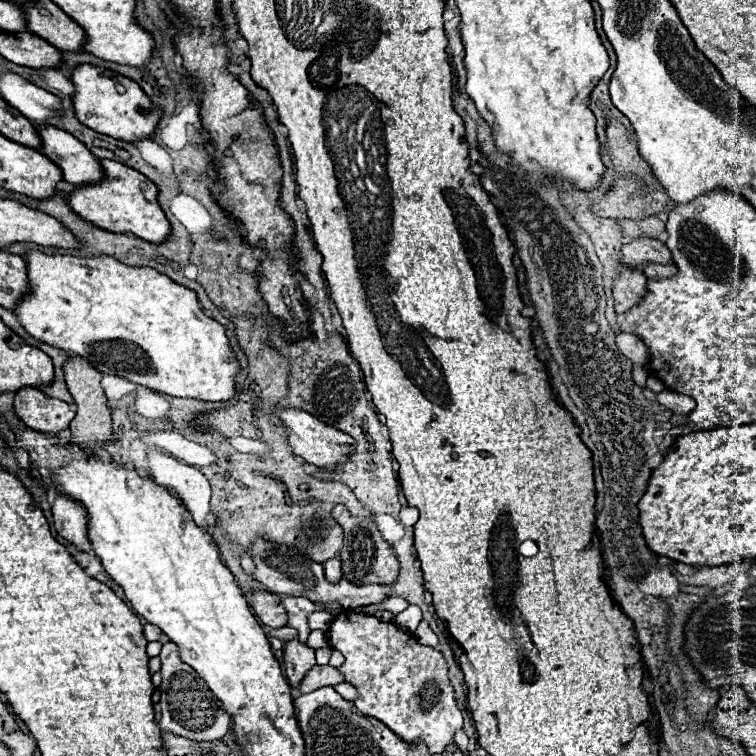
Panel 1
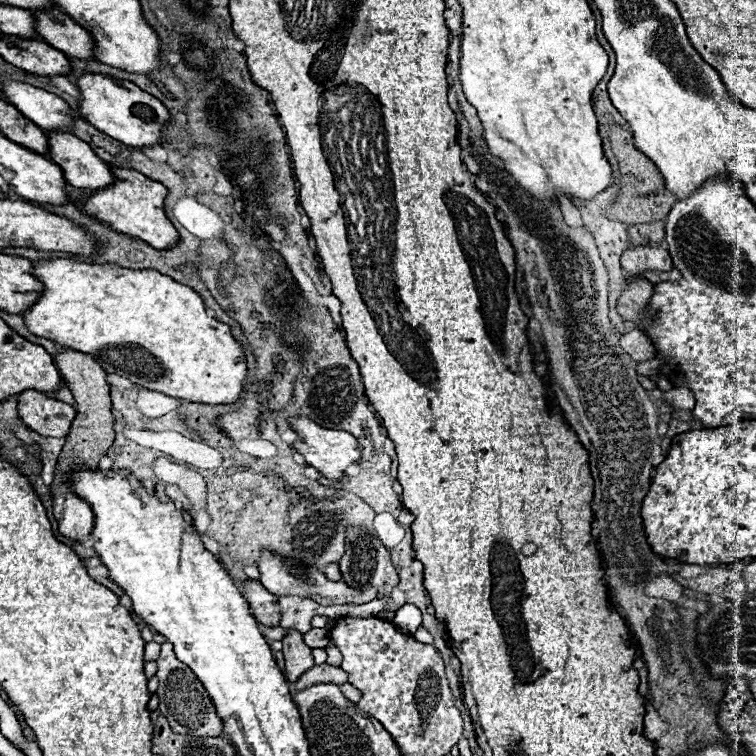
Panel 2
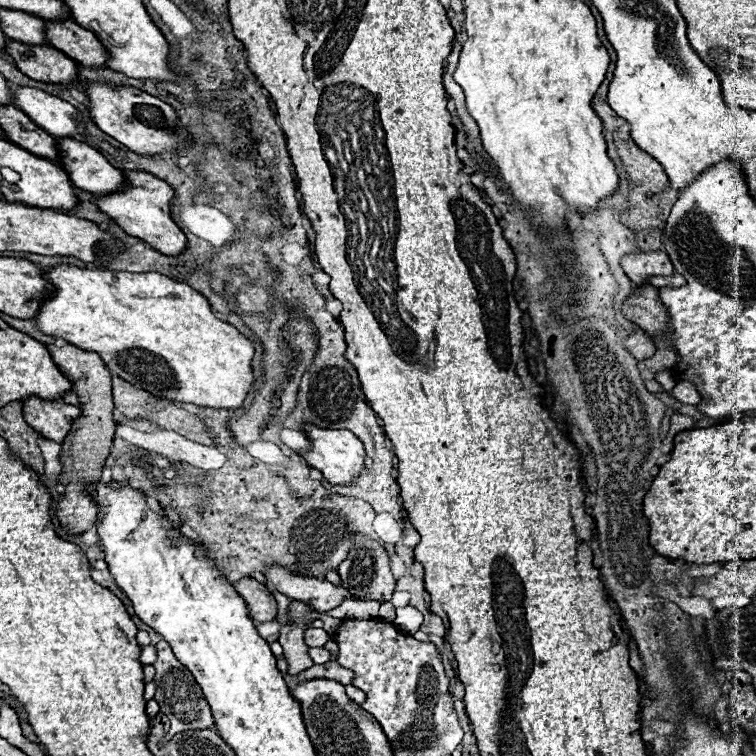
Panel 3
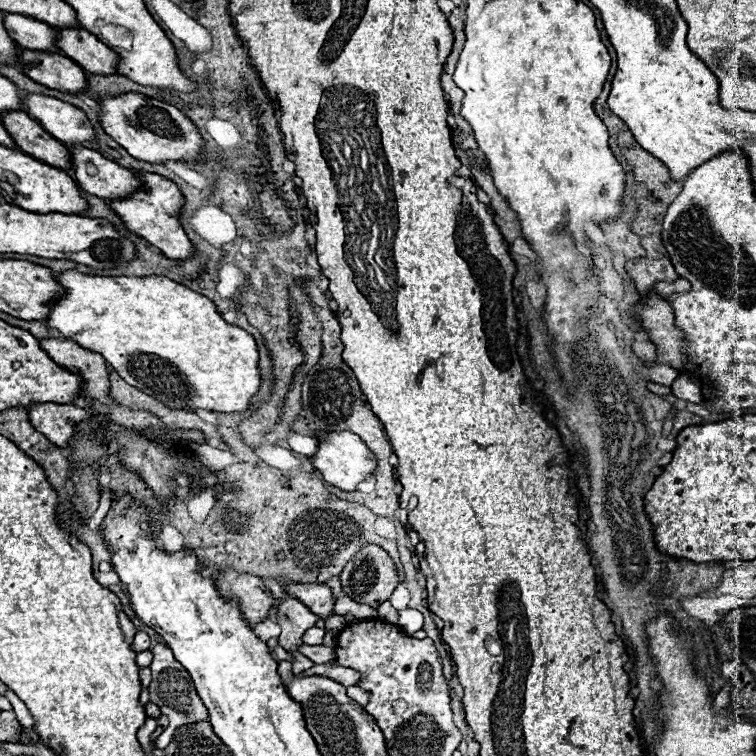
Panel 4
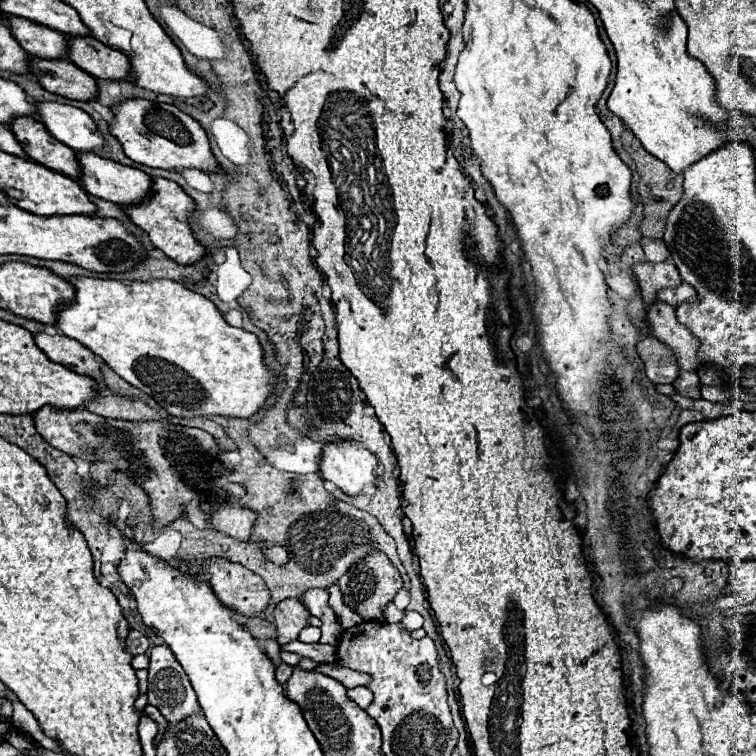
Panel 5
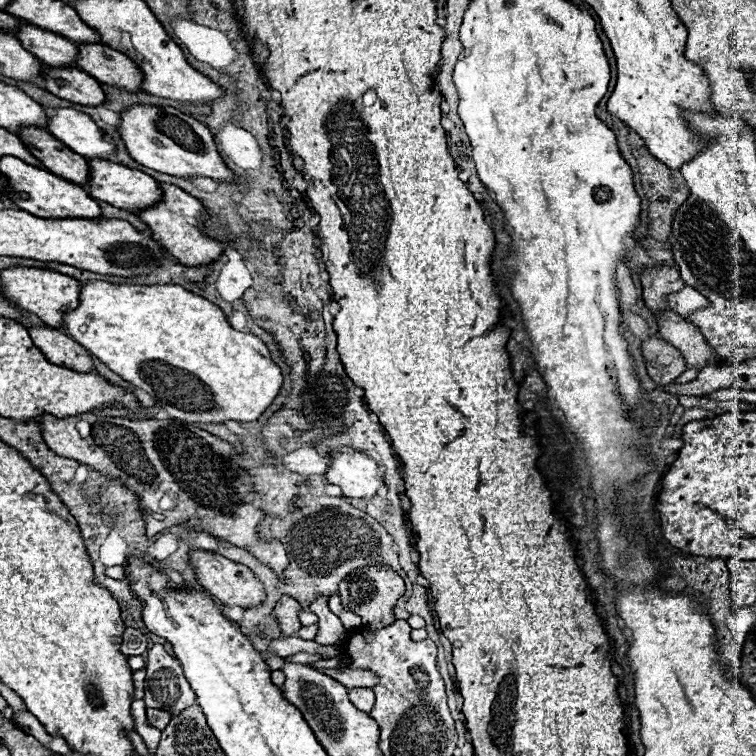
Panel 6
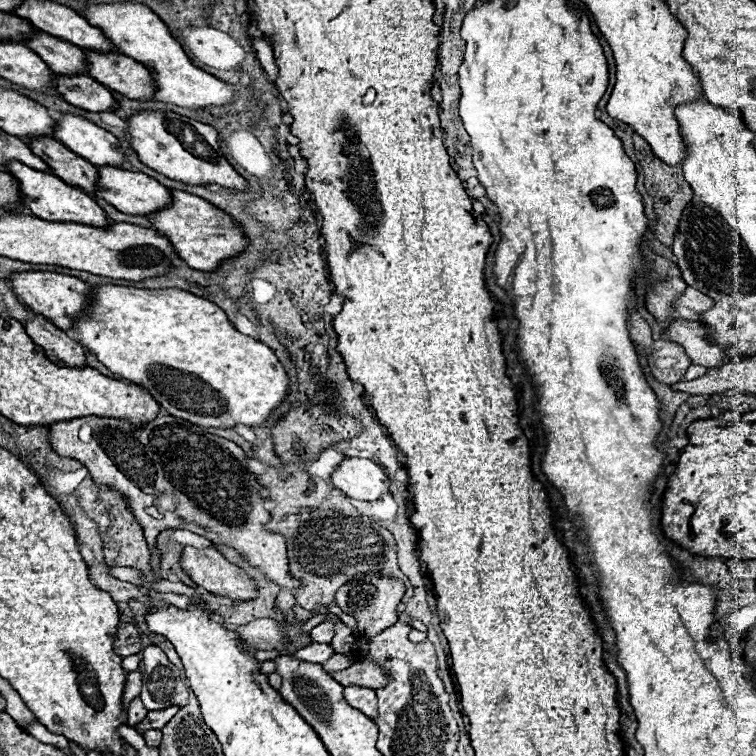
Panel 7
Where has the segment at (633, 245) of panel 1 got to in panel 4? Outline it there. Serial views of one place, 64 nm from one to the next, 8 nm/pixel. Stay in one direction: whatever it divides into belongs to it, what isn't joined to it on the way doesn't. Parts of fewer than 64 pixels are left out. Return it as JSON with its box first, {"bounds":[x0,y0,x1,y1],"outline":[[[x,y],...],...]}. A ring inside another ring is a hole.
{"bounds":[626,258,678,296],"outline":[[[634,258],[626,262],[626,270],[632,276],[640,296],[648,296],[658,284],[658,280],[676,280],[678,274],[670,262],[670,258],[650,260],[650,258]]]}

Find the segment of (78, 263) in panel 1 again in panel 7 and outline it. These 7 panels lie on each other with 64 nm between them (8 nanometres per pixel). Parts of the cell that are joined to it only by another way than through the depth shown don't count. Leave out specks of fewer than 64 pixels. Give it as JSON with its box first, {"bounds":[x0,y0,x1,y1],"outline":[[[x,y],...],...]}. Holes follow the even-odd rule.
{"bounds":[74,284,288,428],"outline":[[[106,284],[106,286],[94,286],[92,288],[92,306],[84,312],[84,316],[80,320],[76,320],[74,324],[74,330],[82,336],[82,346],[88,348],[92,354],[98,356],[98,360],[114,374],[134,382],[134,384],[140,384],[144,386],[146,390],[150,390],[150,394],[160,402],[160,406],[176,416],[176,418],[182,418],[182,420],[188,420],[192,424],[198,424],[198,426],[206,426],[206,428],[234,428],[238,424],[242,426],[250,426],[250,428],[258,428],[262,426],[268,416],[286,400],[288,396],[288,374],[282,366],[282,362],[274,356],[274,352],[250,338],[250,336],[244,336],[240,334],[232,322],[226,318],[224,310],[218,308],[216,304],[208,302],[206,298],[200,298],[200,296],[194,296],[194,294],[188,294],[184,290],[178,290],[178,288],[164,288],[164,290],[146,290],[146,288],[128,288],[128,286],[112,286],[112,284]]]}

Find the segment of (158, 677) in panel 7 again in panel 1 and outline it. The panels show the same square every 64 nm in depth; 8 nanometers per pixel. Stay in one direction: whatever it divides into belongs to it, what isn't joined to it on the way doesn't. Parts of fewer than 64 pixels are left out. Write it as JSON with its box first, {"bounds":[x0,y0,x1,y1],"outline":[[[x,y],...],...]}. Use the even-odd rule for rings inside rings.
{"bounds":[160,642,230,740],"outline":[[[166,642],[160,652],[160,708],[162,708],[162,720],[160,728],[168,730],[172,734],[190,738],[190,740],[220,740],[230,726],[230,718],[226,712],[222,712],[220,702],[212,692],[208,692],[206,682],[180,660],[178,648],[172,642]]]}

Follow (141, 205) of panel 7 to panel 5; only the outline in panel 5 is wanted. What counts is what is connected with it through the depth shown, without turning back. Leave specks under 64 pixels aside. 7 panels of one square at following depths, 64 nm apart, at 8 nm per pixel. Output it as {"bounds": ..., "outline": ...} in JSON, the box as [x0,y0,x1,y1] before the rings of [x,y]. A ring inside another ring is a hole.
{"bounds":[78,152,152,206],"outline":[[[80,152],[78,158],[80,158],[80,166],[82,166],[80,180],[84,184],[84,190],[96,198],[126,206],[126,204],[136,204],[136,202],[148,200],[148,196],[152,194],[152,178],[148,174],[144,174],[142,170],[116,164],[112,160],[100,158],[98,154],[90,154],[90,152]]]}

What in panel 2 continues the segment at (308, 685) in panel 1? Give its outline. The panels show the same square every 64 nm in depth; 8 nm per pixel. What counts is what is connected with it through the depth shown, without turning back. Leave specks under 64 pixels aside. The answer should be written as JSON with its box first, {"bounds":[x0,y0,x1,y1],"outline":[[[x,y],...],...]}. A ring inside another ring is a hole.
{"bounds":[294,664,348,690],"outline":[[[330,664],[314,665],[306,670],[294,684],[298,690],[304,690],[308,686],[318,683],[332,683],[342,685],[348,682],[348,674],[340,666],[330,666]]]}

